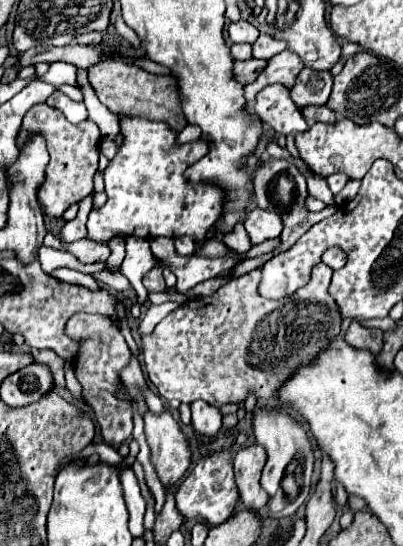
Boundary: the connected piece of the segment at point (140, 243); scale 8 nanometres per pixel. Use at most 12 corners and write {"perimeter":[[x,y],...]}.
{"perimeter":[[127,238],[121,274],[139,300],[147,300],[141,278],[157,264],[149,240]]}

